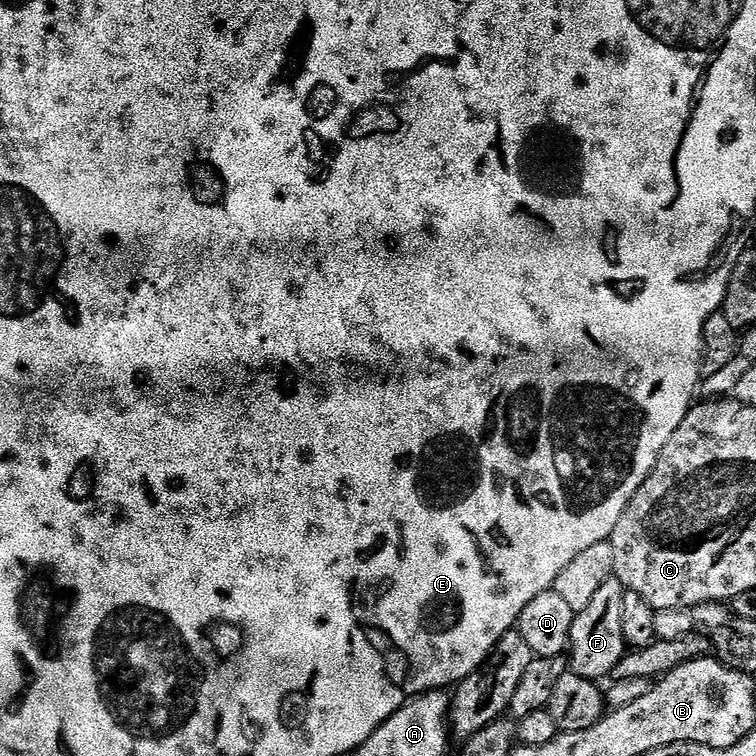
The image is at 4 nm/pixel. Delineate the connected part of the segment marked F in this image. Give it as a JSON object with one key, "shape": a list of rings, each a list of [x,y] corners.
{"shape":[[[618,579],[602,582],[602,587],[594,594],[590,606],[576,613],[572,623],[570,668],[577,676],[597,682],[603,681],[603,676],[611,677],[614,666],[618,666],[618,662],[624,657],[628,648],[622,624],[622,610],[626,607],[625,591],[622,582]]]}

